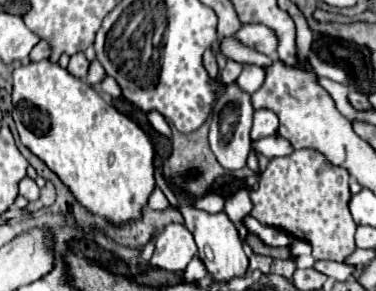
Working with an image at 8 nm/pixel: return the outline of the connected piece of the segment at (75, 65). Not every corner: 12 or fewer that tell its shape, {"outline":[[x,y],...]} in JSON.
{"outline":[[84,53],[72,55],[68,73],[78,79],[86,77],[88,59]]}

